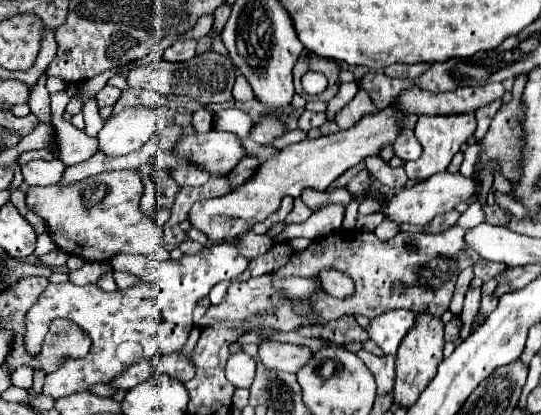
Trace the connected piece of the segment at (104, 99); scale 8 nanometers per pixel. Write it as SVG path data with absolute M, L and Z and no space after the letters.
M106 84L98 94L96 94L96 102L98 102L98 108L104 108L104 106L114 106L114 102L120 98L120 90Z

